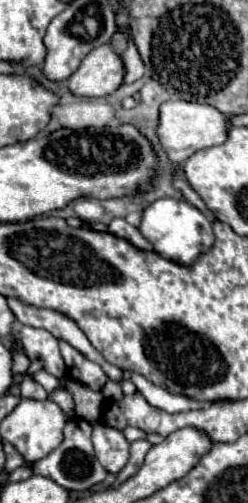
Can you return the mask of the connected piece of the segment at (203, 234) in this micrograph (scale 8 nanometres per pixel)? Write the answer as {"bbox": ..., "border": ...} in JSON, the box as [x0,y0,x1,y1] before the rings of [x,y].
{"bbox":[138,197,214,265],"border":[[[162,197],[150,203],[142,211],[142,221],[138,229],[154,245],[156,253],[172,261],[178,261],[182,265],[192,265],[192,261],[196,261],[196,257],[208,251],[214,243],[212,223],[204,217],[204,213],[198,211],[194,205],[182,199],[174,199],[174,197]]]}

